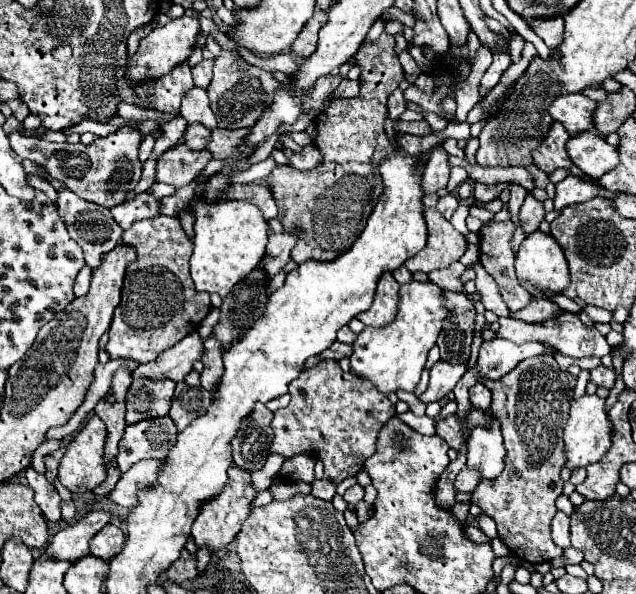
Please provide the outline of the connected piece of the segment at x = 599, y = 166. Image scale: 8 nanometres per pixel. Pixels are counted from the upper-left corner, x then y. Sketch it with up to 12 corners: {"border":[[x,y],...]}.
{"border":[[596,130],[572,136],[572,162],[594,180],[620,162]]}

